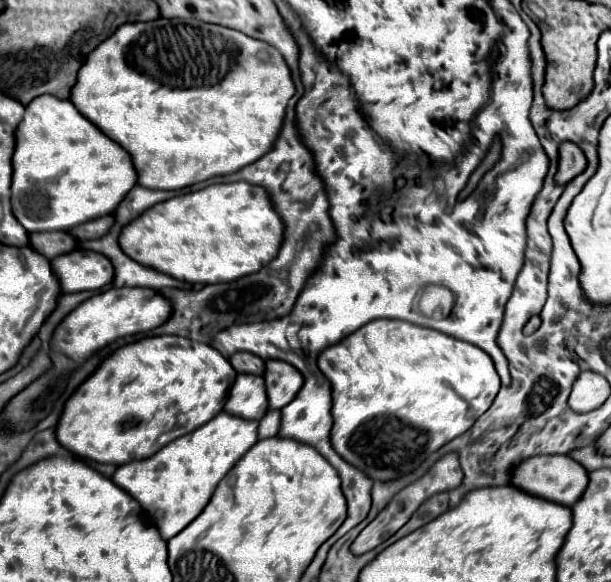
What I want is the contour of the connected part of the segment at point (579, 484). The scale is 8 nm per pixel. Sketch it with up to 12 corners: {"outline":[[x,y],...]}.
{"outline":[[535,456],[513,470],[511,484],[573,506],[589,472],[571,456]]}

